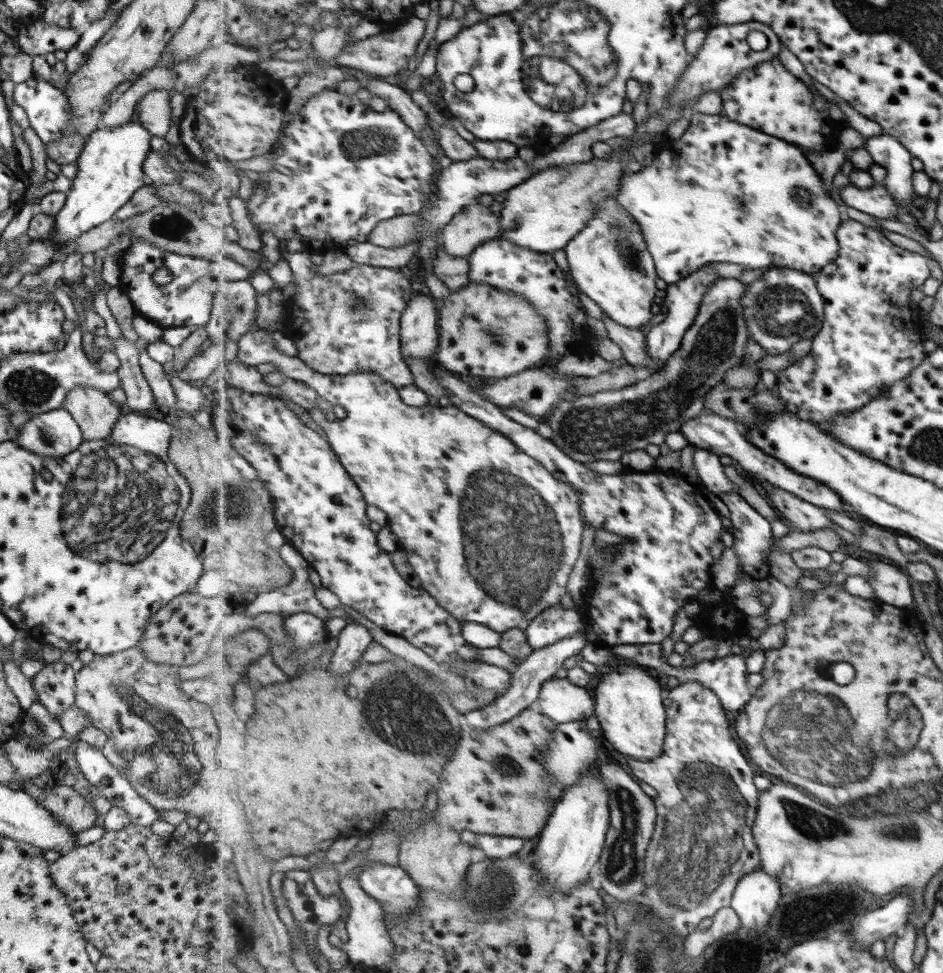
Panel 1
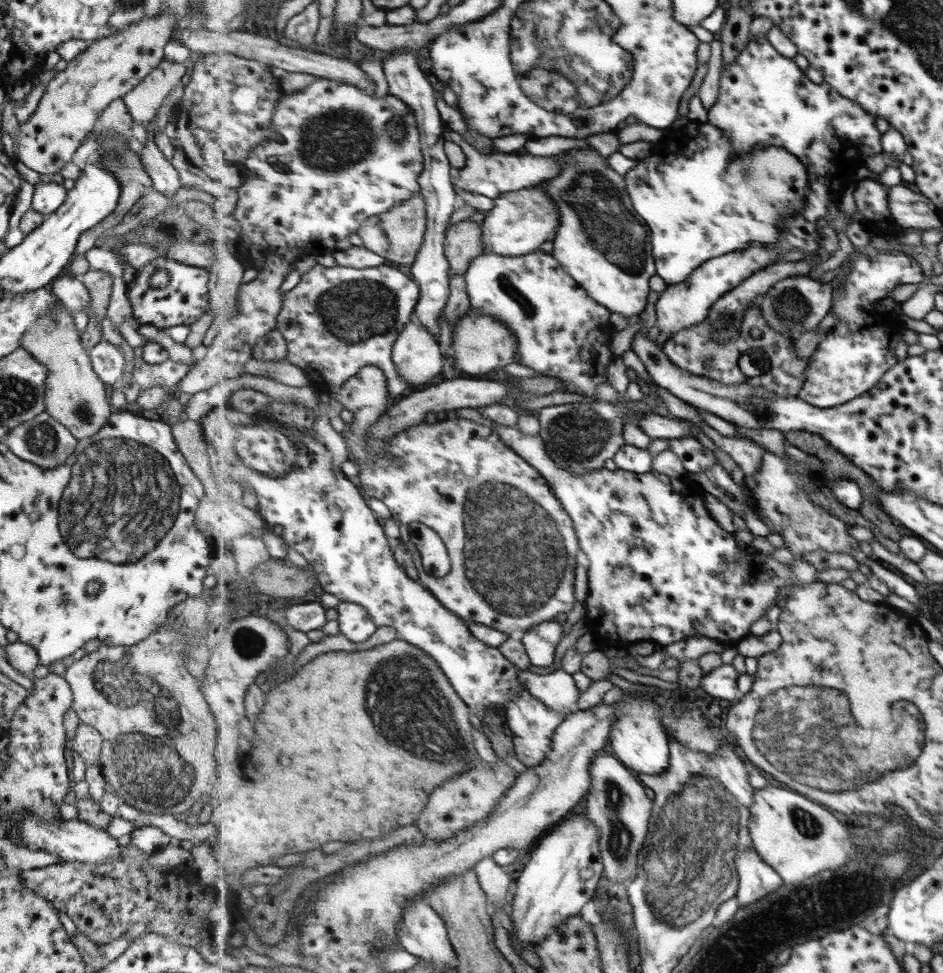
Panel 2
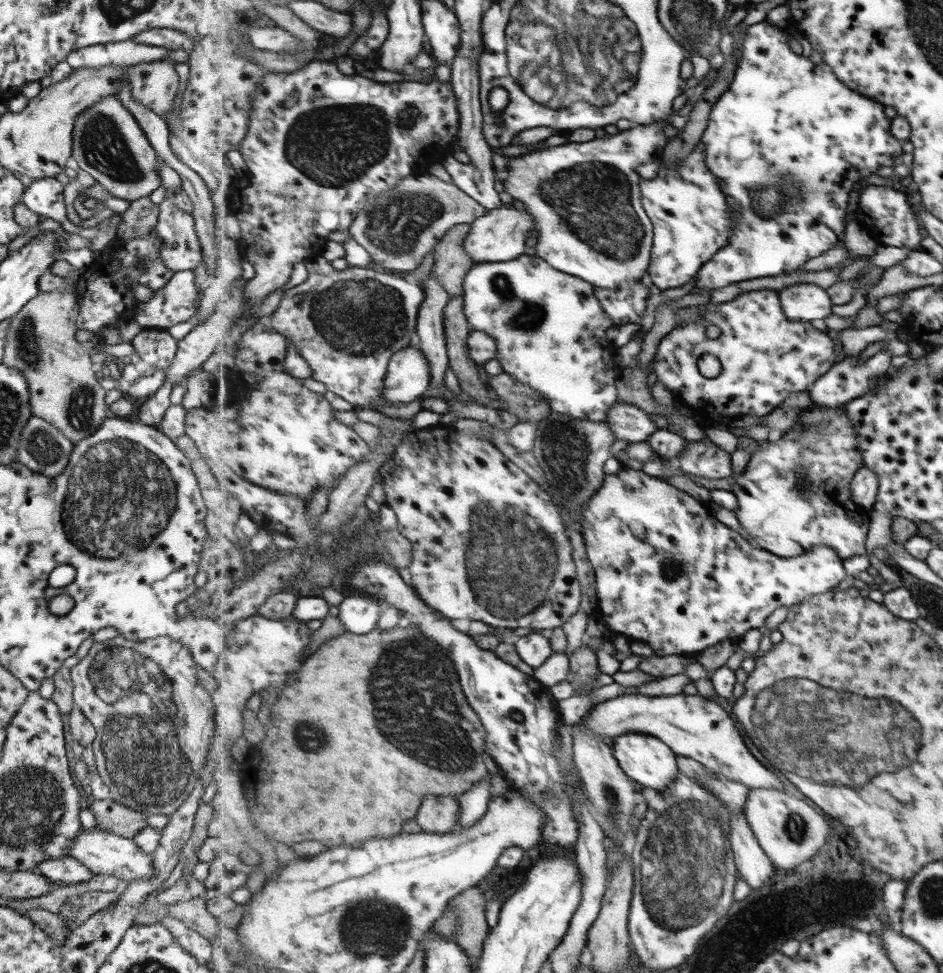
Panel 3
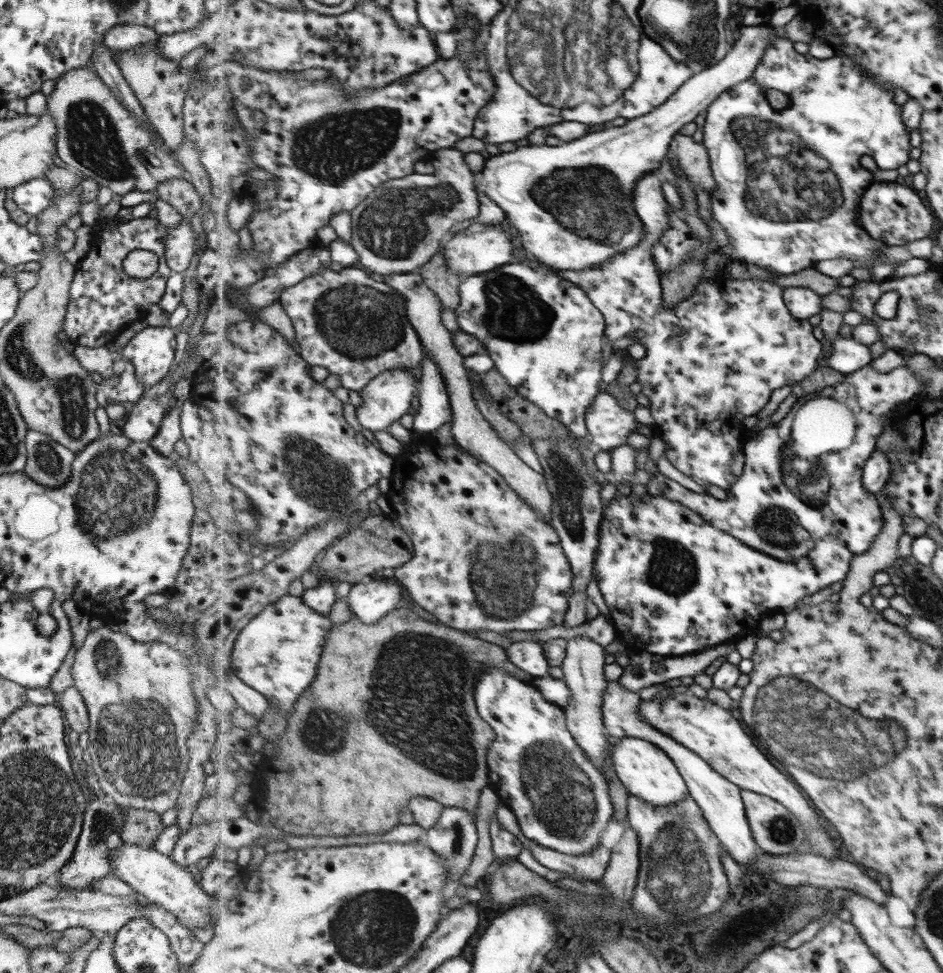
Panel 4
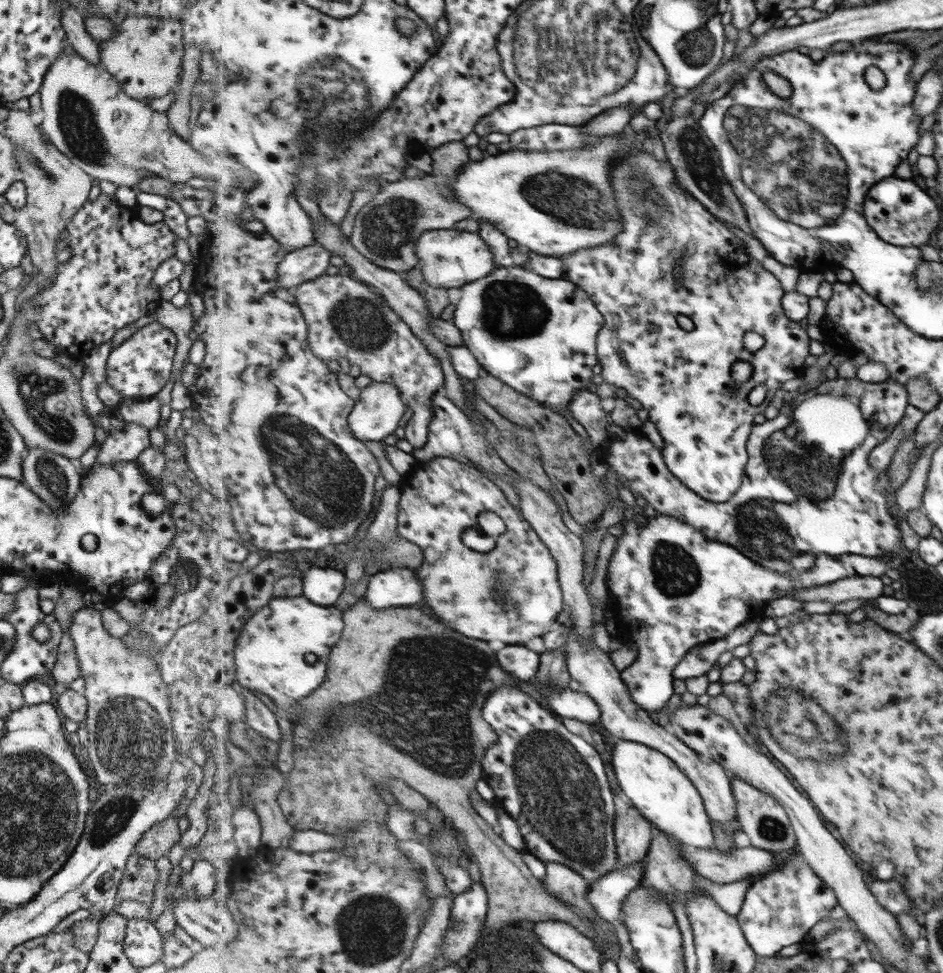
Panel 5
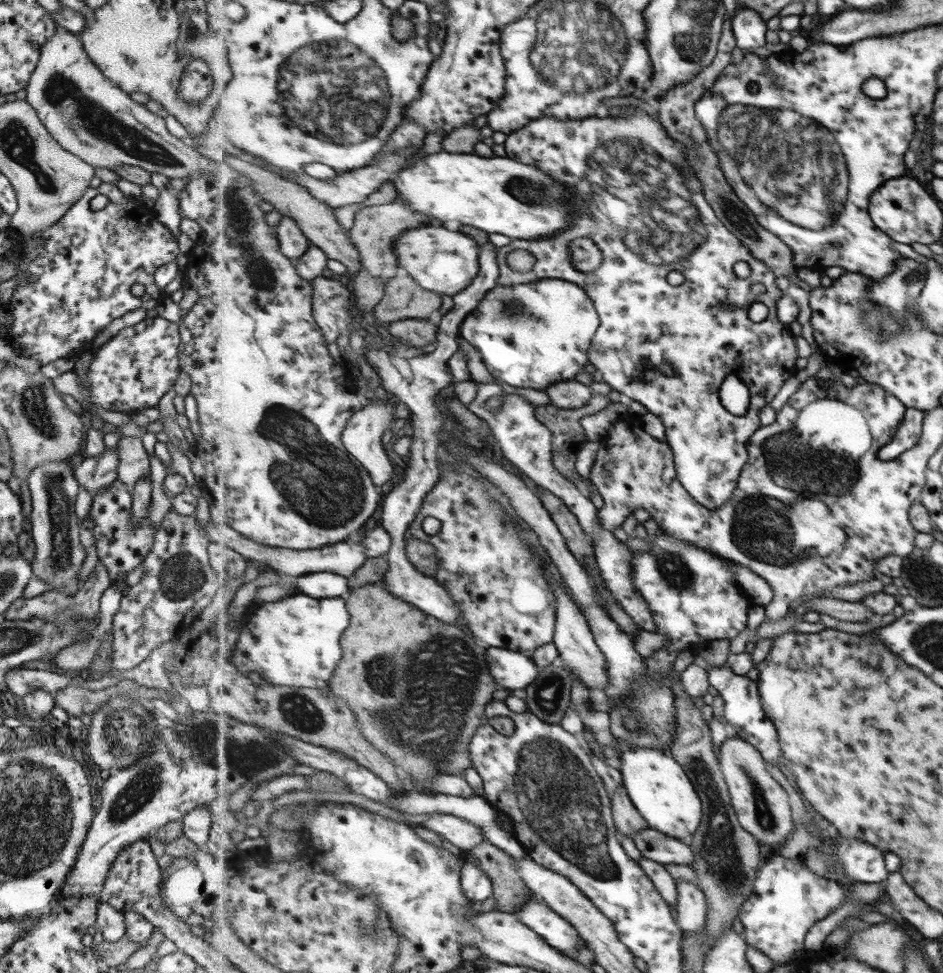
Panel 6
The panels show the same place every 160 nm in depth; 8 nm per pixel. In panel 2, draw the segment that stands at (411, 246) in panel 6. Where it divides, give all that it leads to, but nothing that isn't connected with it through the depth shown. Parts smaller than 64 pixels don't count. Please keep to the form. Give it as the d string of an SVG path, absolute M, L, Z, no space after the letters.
M529 187L519 191L507 192L503 197L494 200L494 207L487 213L481 223L484 230L484 250L488 253L507 257L529 255L539 251L543 242L555 238L559 226L559 210L548 198L543 187Z

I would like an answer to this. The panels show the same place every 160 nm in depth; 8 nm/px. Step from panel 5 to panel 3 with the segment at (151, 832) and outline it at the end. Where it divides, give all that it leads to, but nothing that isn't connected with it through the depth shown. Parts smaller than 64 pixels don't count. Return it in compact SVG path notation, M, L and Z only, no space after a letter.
M111 798L94 800L87 807L89 812L93 812L95 816L96 826L111 834L131 839L142 828L147 827L145 813L135 812L135 810L117 804Z

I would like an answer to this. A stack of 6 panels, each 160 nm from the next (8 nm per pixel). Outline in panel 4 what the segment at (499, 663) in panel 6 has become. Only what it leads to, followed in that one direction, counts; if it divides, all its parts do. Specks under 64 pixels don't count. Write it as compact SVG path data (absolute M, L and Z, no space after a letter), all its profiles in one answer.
M515 641L507 646L513 664L533 677L546 677L550 664L540 641Z

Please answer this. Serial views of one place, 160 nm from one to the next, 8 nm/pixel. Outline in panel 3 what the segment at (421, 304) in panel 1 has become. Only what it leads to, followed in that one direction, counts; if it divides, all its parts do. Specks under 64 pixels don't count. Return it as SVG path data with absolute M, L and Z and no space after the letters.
M409 345L390 358L382 391L387 405L400 405L419 399L431 384L432 365L428 357L418 345Z

